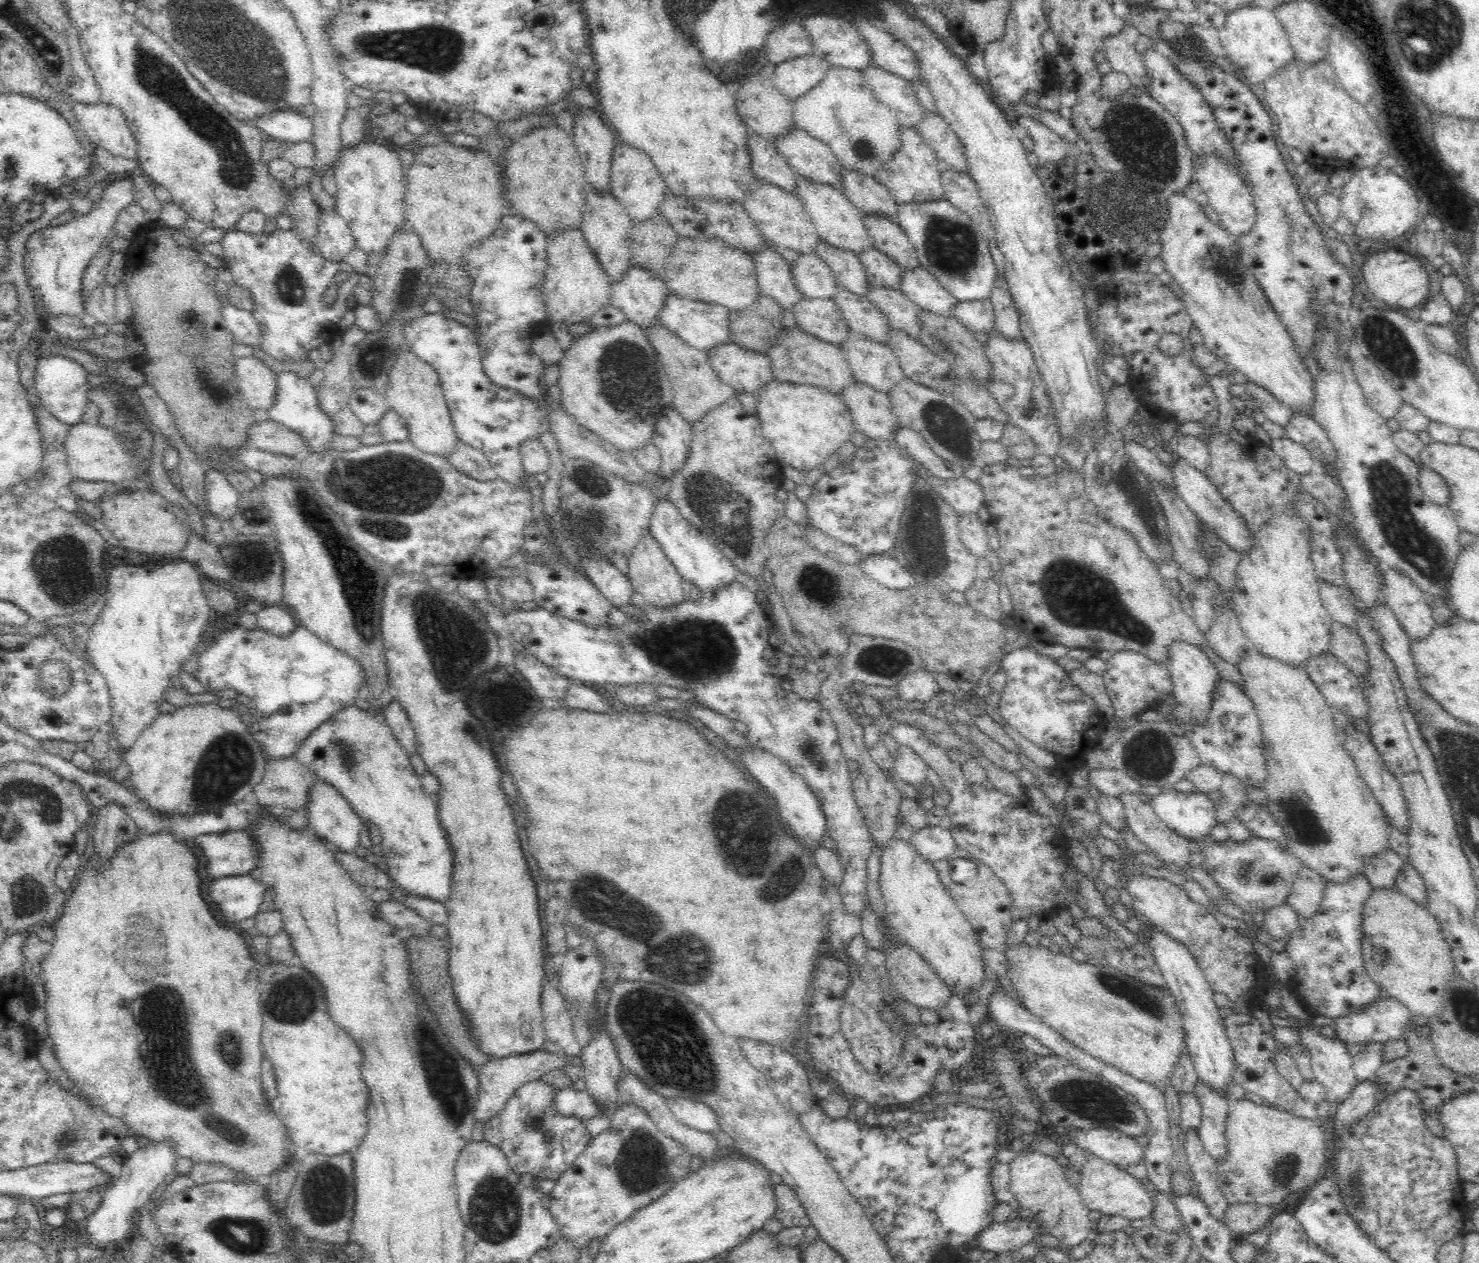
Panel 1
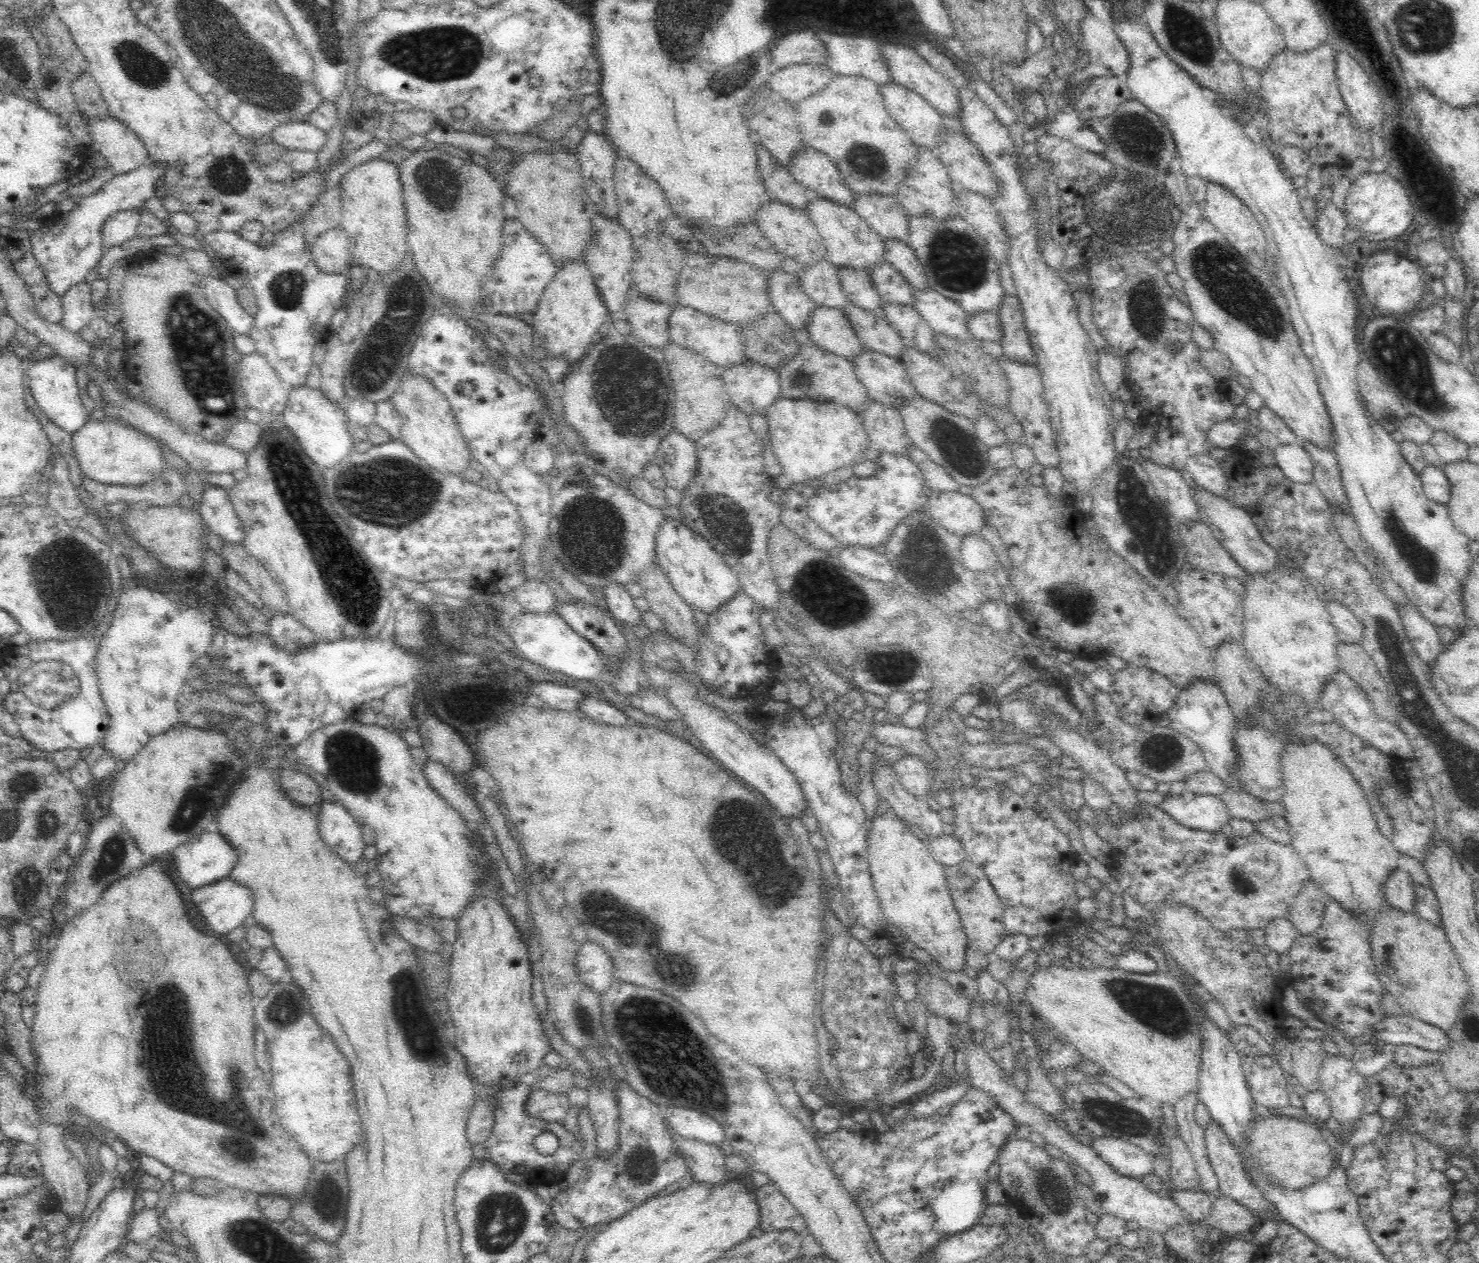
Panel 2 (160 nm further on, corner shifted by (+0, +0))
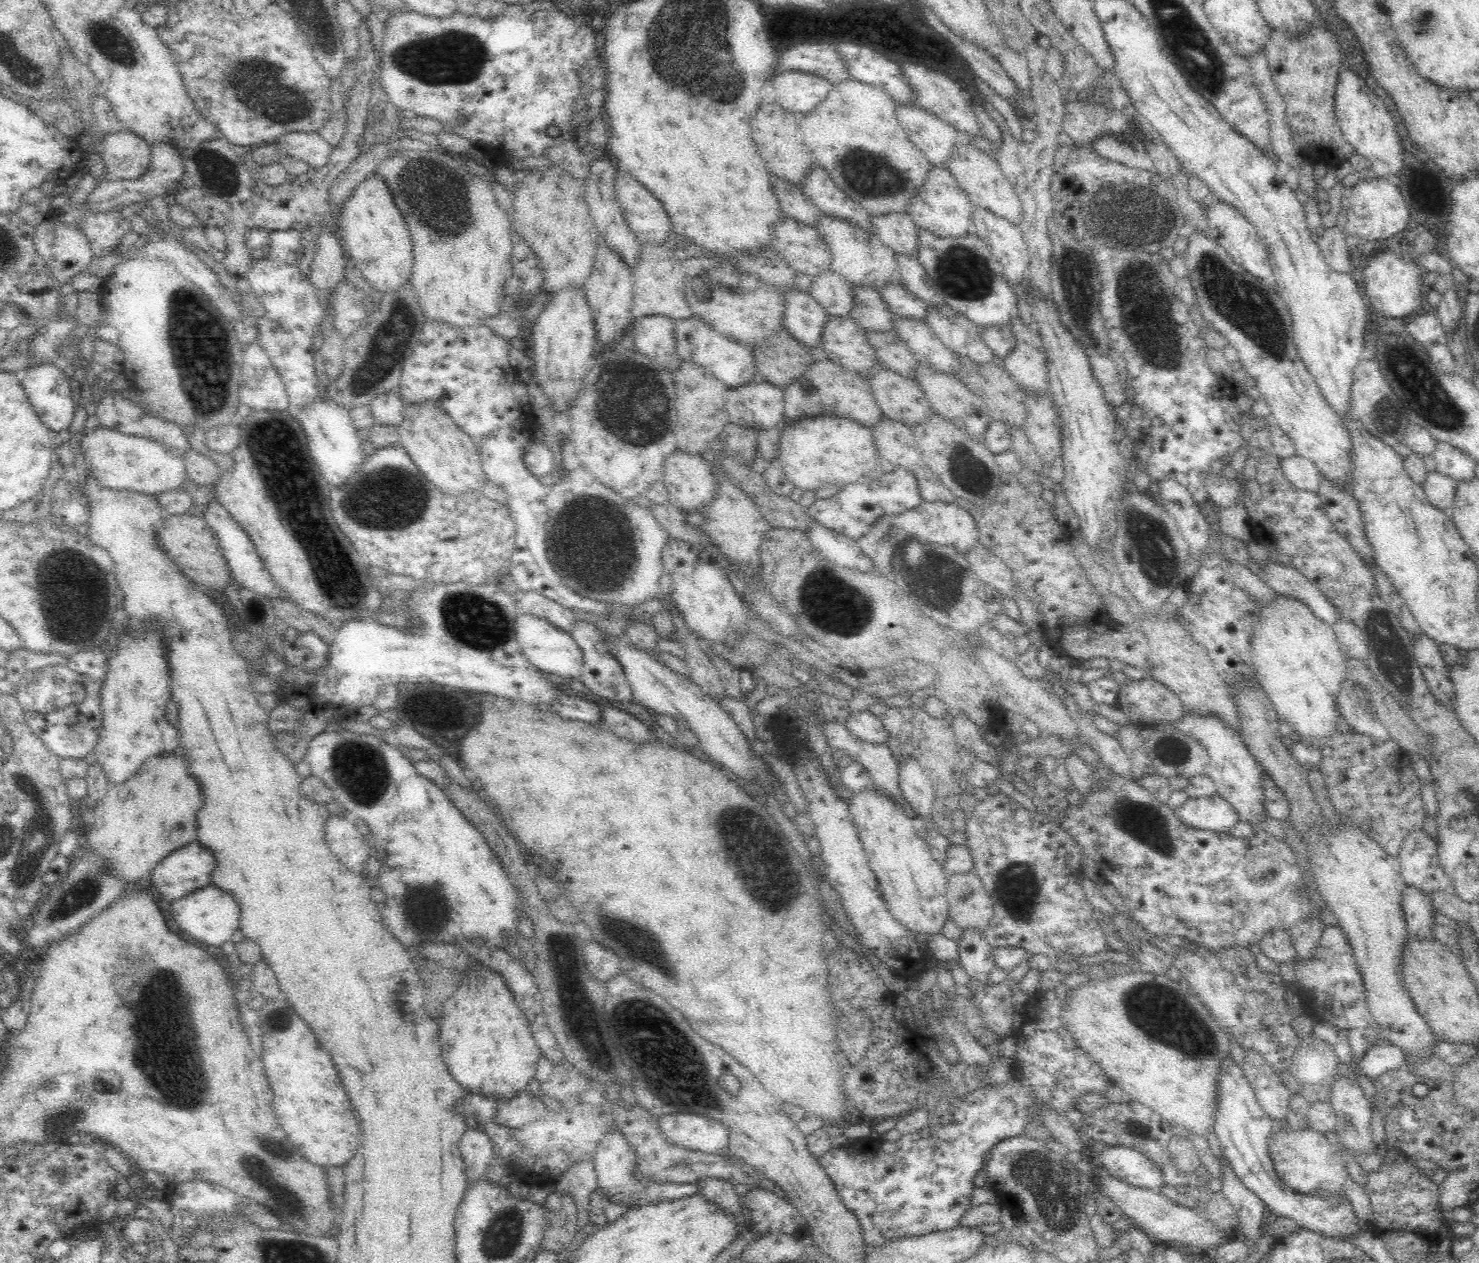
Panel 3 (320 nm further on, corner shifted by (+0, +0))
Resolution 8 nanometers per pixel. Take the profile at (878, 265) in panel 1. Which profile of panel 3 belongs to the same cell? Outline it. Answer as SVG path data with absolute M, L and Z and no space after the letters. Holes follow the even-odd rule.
M899 281L878 290L893 316L927 322L928 306Z

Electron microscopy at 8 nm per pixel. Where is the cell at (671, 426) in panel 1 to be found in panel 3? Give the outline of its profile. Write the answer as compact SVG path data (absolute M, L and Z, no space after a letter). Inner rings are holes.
M676 451L666 458L663 468L669 502L688 512L703 513L703 508L715 497L717 486L712 467L701 456L689 456Z

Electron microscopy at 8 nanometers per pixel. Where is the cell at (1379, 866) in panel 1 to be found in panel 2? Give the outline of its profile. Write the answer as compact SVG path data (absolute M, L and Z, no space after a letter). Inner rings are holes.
M1401 869L1396 870L1392 876L1384 881L1384 897L1393 909L1404 913L1414 913L1416 904L1416 883Z

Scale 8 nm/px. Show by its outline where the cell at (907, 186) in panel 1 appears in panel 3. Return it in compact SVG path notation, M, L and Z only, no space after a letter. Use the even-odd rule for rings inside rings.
M934 167L928 173L928 184L911 200L907 212L913 218L916 226L928 230L940 237L957 237L970 234L972 229L973 204L969 196L960 189L956 179L947 168Z

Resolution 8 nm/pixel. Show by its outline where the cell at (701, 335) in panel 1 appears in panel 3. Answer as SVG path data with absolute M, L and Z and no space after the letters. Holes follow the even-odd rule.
M687 318L682 322L677 320L674 336L677 353L681 360L688 360L688 362L694 362L694 364L706 368L720 382L724 382L726 388L732 390L732 388L738 388L738 386L754 380L756 368L754 368L754 358L752 358L750 350L746 350L744 345L738 343L738 341L728 340L728 338L720 336L718 332L708 328L700 318Z

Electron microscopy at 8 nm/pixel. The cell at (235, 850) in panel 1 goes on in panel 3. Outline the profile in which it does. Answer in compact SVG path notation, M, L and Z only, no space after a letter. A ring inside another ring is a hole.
M191 842L188 843L188 846L181 846L179 849L173 850L168 857L157 864L148 877L152 882L154 892L162 900L176 900L176 898L184 897L194 890L209 886L211 873L216 866L214 855L208 849L202 848L198 842Z

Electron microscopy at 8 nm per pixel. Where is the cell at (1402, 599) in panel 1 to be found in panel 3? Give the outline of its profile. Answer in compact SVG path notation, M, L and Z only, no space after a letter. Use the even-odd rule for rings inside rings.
M1421 632L1413 642L1413 651L1434 699L1454 711L1451 699L1454 696L1454 685L1450 680L1449 668L1442 659L1439 646Z

